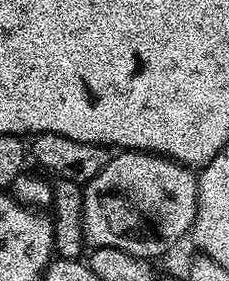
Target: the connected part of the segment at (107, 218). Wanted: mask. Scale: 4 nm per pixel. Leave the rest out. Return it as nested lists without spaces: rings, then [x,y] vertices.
[[[123,151],[111,154],[108,165],[104,165],[104,169],[100,169],[100,173],[96,173],[96,177],[92,177],[84,185],[82,192],[82,204],[84,211],[82,213],[82,238],[86,240],[91,248],[107,247],[108,249],[124,249],[124,253],[132,253],[141,259],[157,260],[157,255],[162,255],[165,251],[170,251],[182,238],[191,234],[194,226],[194,218],[196,217],[196,209],[198,208],[198,175],[191,168],[186,167],[183,163],[177,163],[174,159],[167,159],[164,155],[154,155],[151,151]]]

